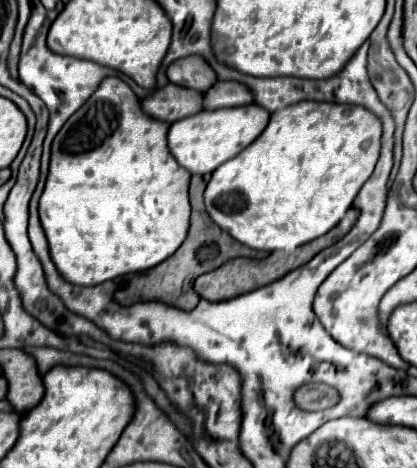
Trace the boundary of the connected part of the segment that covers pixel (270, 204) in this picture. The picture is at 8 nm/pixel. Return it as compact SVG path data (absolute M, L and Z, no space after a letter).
M311 100L305 104L291 104L281 112L273 112L263 134L213 172L205 190L207 214L221 230L253 250L293 252L337 226L351 208L361 186L373 174L379 150L381 122L371 112L365 112L365 108Z

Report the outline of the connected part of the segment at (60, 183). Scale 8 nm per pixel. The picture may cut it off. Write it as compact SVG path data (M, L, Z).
M109 76L101 82L101 86L95 90L95 94L63 124L63 128L55 136L53 146L51 146L51 168L49 168L45 190L39 200L39 218L41 218L41 226L43 226L47 242L49 242L49 252L51 252L53 264L57 266L57 270L61 272L61 276L67 282L77 284L77 286L97 286L97 284L113 280L117 276L125 276L131 272L145 272L145 270L161 264L163 260L167 260L183 244L183 240L187 236L187 228L189 228L189 214L191 214L191 206L189 206L191 174L185 172L185 168L181 168L177 164L177 160L171 156L171 152L167 148L167 130L169 130L169 126L165 122L153 120L141 112L141 104L139 104L137 96L123 80L119 80L117 76Z

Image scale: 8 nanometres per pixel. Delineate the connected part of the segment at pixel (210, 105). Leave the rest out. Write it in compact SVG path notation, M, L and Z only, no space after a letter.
M217 82L203 94L203 110L235 108L251 104L249 90L239 82Z

